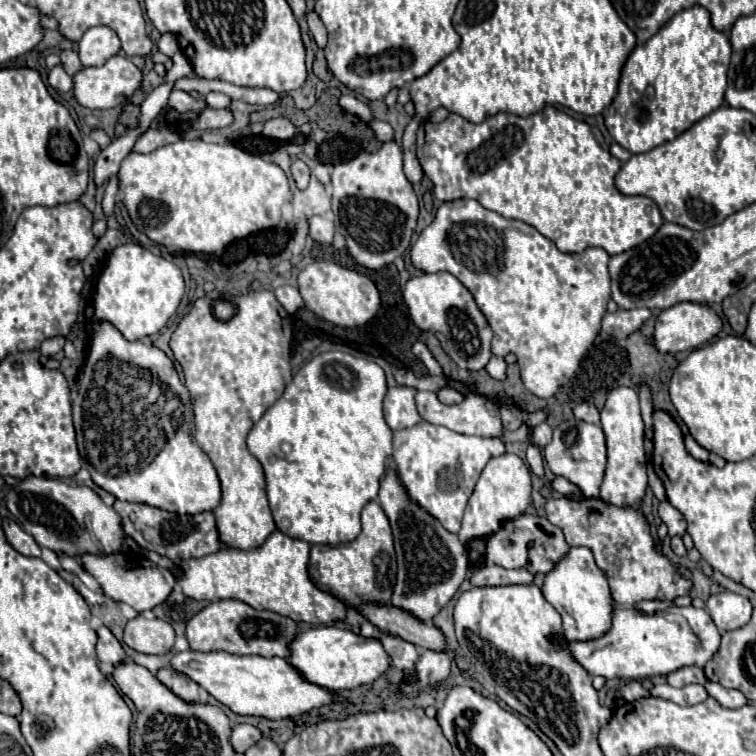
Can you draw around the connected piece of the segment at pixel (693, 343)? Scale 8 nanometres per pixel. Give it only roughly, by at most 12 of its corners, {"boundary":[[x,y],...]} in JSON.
{"boundary":[[704,304],[662,310],[654,346],[662,354],[694,350],[722,330]]}

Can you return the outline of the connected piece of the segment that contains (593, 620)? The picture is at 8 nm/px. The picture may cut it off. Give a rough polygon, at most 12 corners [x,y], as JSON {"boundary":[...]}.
{"boundary":[[570,548],[542,594],[568,640],[608,630],[614,602],[592,552]]}

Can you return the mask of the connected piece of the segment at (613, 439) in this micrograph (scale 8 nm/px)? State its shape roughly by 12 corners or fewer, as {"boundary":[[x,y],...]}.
{"boundary":[[634,388],[602,408],[608,466],[600,498],[632,506],[648,488]]}

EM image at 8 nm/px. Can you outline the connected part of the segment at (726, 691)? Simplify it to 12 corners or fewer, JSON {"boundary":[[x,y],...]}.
{"boundary":[[706,682],[706,692],[722,708],[740,708],[746,696],[740,690]]}

